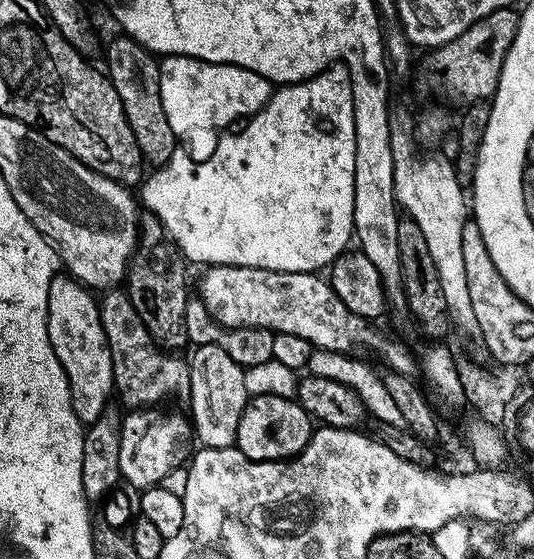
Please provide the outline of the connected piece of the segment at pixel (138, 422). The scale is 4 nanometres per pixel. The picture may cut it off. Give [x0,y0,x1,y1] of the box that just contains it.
[120,407,192,490]

